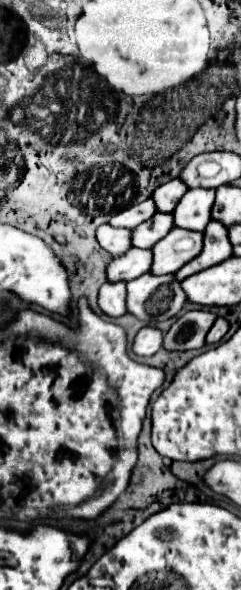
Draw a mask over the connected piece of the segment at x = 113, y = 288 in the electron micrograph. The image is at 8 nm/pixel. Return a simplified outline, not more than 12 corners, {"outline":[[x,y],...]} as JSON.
{"outline":[[104,283],[98,307],[108,317],[126,313],[126,283]]}

